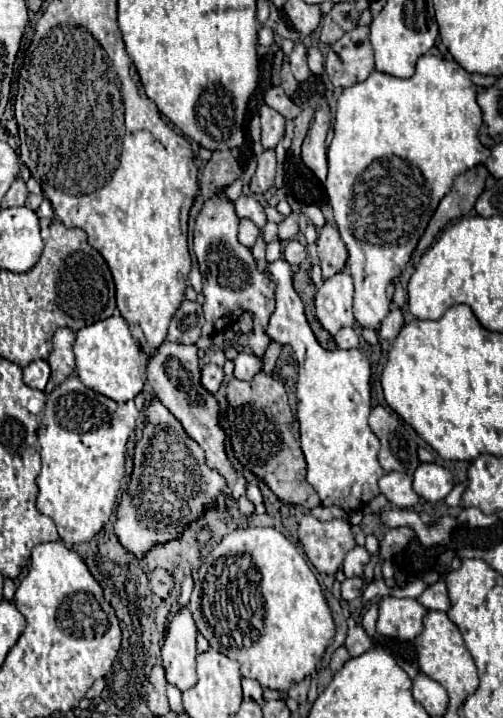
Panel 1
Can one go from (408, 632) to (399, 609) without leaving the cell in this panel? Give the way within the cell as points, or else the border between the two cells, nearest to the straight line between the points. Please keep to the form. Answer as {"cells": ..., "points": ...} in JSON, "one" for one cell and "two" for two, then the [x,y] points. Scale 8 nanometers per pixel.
{"cells":"one","points":[[399,621]]}

